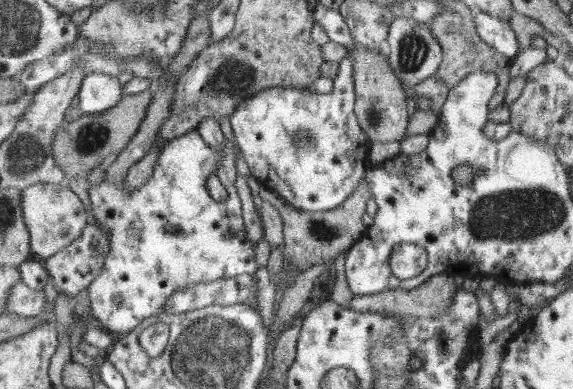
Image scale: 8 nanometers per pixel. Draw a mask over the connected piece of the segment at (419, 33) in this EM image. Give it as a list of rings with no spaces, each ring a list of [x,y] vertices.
[[[395,17],[388,36],[387,56],[395,75],[408,87],[413,87],[436,75],[444,62],[444,50],[440,39],[435,36],[430,24],[420,23],[414,18]]]

